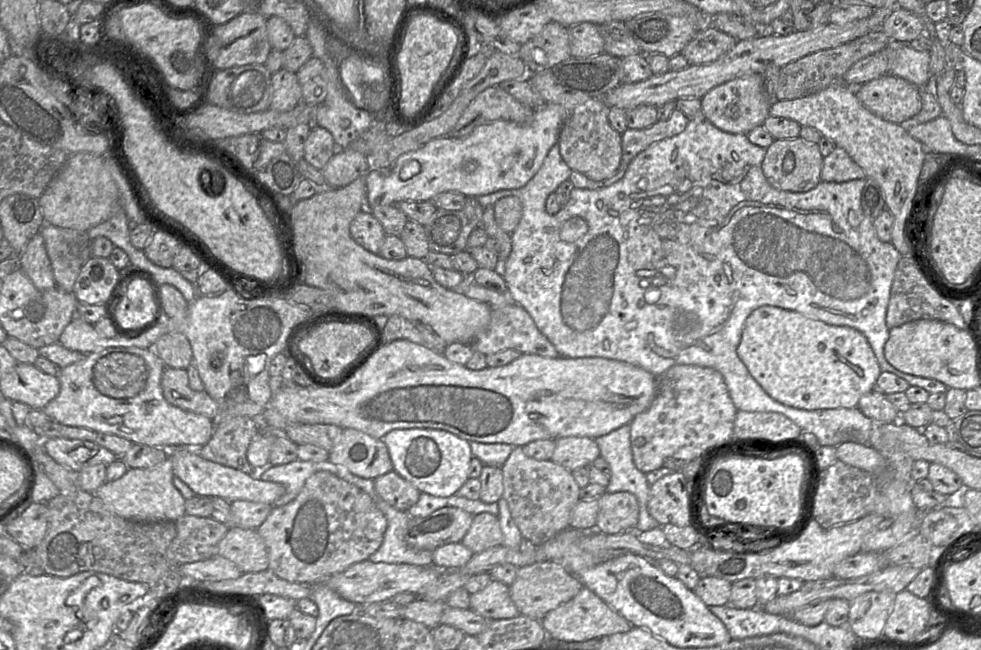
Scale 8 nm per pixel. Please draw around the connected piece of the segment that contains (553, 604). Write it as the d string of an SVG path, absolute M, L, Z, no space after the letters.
M537 561L518 568L515 581L509 586L511 598L519 614L541 621L545 615L570 601L583 588L578 577L557 561Z

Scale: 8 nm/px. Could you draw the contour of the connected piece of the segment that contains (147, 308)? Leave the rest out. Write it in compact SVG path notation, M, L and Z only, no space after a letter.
M135 279L128 285L115 312L123 327L142 327L152 321L155 313L150 286L143 279Z

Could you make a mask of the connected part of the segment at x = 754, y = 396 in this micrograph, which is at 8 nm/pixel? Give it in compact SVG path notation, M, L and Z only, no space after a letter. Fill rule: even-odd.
M689 119L688 125L680 134L653 143L646 150L636 155L624 176L609 187L597 190L573 188L568 203L554 215L546 212L545 203L548 196L556 191L558 186L569 179L572 170L563 160L559 145L555 144L548 152L541 168L535 176L522 188L514 190L499 190L479 196L476 199L485 208L494 206L501 198L517 197L522 204L522 216L518 226L510 235L512 250L507 260L497 271L507 285L507 292L516 304L523 307L533 319L539 331L554 345L561 357L583 358L601 357L622 361L640 367L654 376L660 376L670 367L677 364L698 365L717 370L724 378L730 397L737 410L747 412L777 412L785 415L798 425L802 431L813 433L820 446L836 447L844 442L869 444L869 436L875 423L866 417L858 407L804 410L782 404L773 399L754 379L749 370L739 358L737 347L740 343L742 330L746 319L757 308L770 305L798 312L805 317L822 321L829 325L848 326L860 331L868 340L881 372L890 372L906 380L910 386L918 386L932 393L946 393L948 387L940 381L917 377L903 373L890 365L884 357L884 346L889 338L886 325L886 313L890 298L890 290L894 273L902 255L891 242L882 242L877 237L871 220L861 206L861 192L866 179L855 179L846 182L824 182L807 192L789 192L774 188L762 171L762 162L766 149L751 143L746 134L724 132L707 120ZM572 217L583 218L588 230L584 236L575 242L564 242L559 237L562 225Z

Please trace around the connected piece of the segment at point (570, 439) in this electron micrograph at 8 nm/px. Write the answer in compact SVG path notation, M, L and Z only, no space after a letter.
M568 436L555 440L556 446L551 461L565 467L570 472L588 467L600 456L596 441L590 437Z

